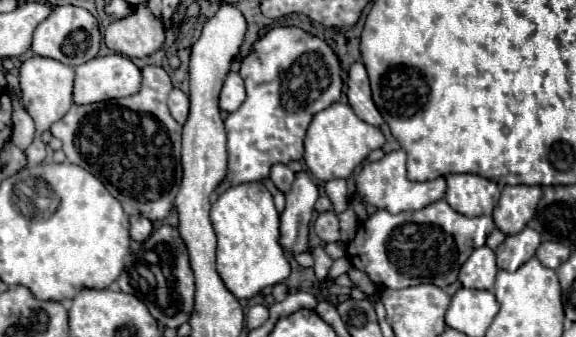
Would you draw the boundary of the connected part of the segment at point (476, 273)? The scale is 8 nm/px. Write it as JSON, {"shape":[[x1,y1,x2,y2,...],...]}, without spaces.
{"shape":[[485,245,471,253,459,271,459,281,469,289,491,289,495,283,495,253]]}

